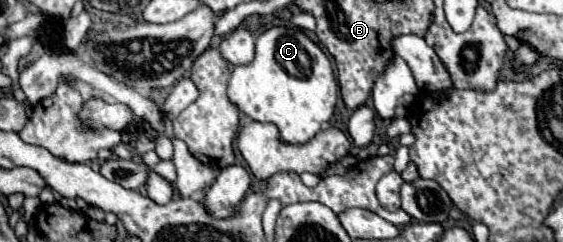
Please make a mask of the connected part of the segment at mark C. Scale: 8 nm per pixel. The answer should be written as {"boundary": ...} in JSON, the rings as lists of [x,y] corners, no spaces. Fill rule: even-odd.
{"boundary":[[[277,25],[277,27],[263,31],[257,37],[255,57],[249,65],[235,65],[233,67],[227,95],[239,107],[239,111],[243,111],[253,121],[275,123],[281,133],[281,139],[285,143],[307,143],[333,117],[335,103],[337,103],[337,83],[333,77],[331,63],[319,45],[315,45],[301,29]]]}

